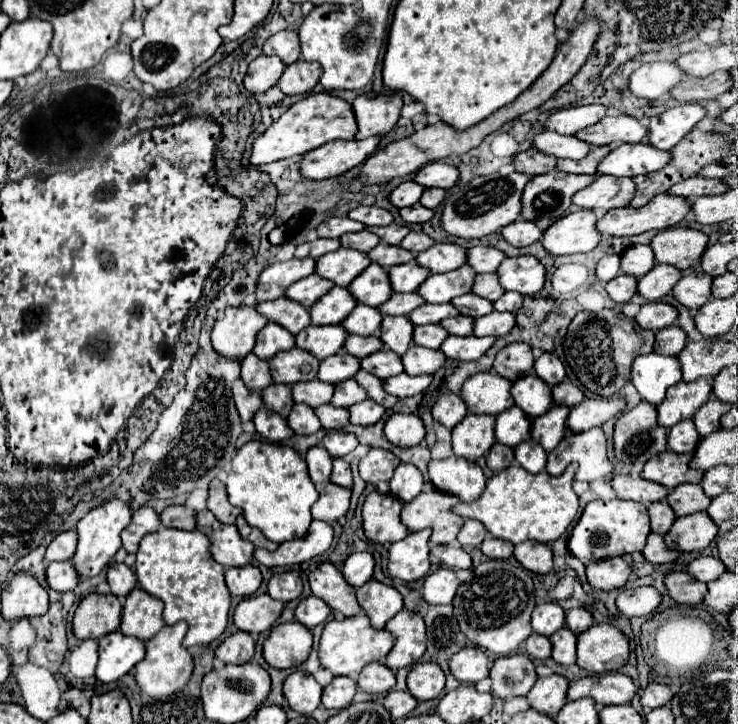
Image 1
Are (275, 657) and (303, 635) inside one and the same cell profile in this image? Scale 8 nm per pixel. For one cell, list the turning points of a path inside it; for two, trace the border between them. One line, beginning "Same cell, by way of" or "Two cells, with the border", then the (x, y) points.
Same cell, by way of (289, 647)

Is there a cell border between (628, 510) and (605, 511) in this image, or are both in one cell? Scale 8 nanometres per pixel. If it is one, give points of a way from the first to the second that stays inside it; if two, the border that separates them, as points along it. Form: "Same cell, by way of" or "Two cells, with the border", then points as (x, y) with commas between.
Same cell, by way of (616, 513)

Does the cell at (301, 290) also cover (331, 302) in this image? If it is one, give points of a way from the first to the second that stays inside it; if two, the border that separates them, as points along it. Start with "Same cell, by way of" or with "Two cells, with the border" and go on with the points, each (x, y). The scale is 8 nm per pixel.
Two cells, with the border (309, 310), (318, 299), (329, 293), (332, 287), (335, 286)

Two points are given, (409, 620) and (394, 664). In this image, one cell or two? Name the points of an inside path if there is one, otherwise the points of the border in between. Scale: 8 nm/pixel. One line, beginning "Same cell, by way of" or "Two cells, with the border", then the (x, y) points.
Same cell, by way of (404, 642)

